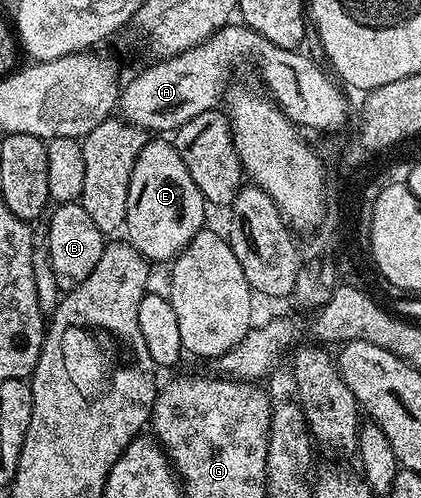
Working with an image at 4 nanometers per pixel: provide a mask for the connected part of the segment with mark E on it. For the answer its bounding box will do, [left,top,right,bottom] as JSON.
[123,136,207,263]

